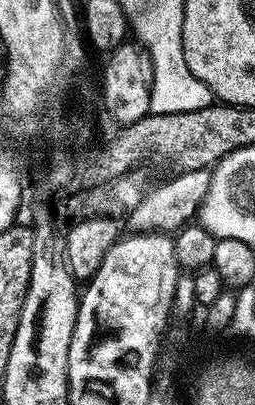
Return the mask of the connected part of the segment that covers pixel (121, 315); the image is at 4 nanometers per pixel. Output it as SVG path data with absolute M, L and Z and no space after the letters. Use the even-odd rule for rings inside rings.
M136 233L124 236L116 241L113 247L101 259L99 270L86 282L87 290L82 290L79 298L79 310L73 327L73 339L69 343L69 367L67 377L79 377L83 369L75 369L79 361L155 361L155 354L160 345L160 338L166 332L171 318L174 288L181 274L181 266L177 263L174 240L165 233ZM93 317L97 319L99 329L105 333L113 333L113 341L103 343L103 353L87 353L87 341L83 341L83 331L89 333L93 329Z

